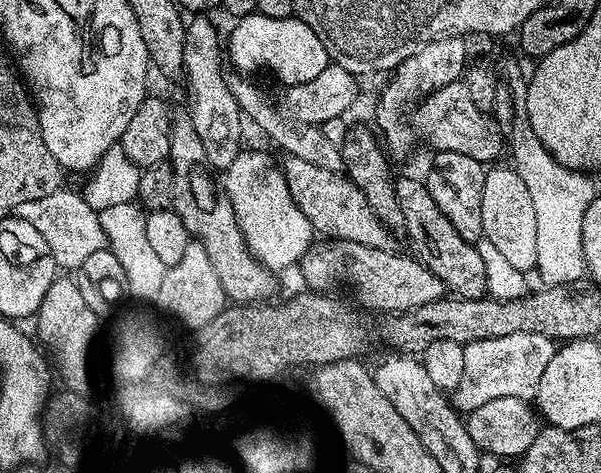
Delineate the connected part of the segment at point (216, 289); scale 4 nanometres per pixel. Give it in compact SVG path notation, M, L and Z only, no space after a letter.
M186 240L183 255L165 270L163 283L159 283L155 305L158 305L175 324L182 325L185 331L203 327L203 323L211 323L215 315L226 309L227 298L223 291L223 283L219 283L219 275L215 275L215 266L211 263L211 255L207 255L207 247L201 241Z

